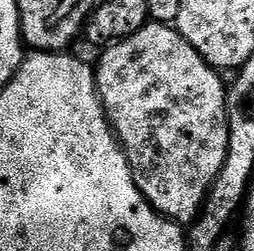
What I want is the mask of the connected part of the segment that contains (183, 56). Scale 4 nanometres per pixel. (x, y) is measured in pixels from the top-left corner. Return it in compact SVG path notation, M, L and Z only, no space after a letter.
M171 24L144 25L134 35L111 42L101 53L104 54L100 57L100 65L95 66L96 89L104 104L108 124L132 164L138 191L163 217L177 223L195 221L226 163L230 147L226 81L220 78L223 76L204 54L198 52Z

